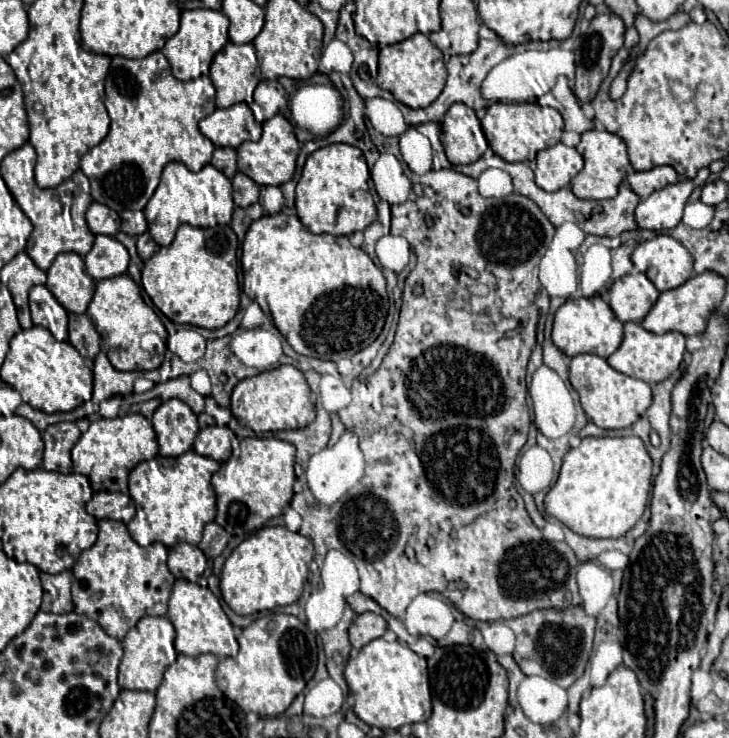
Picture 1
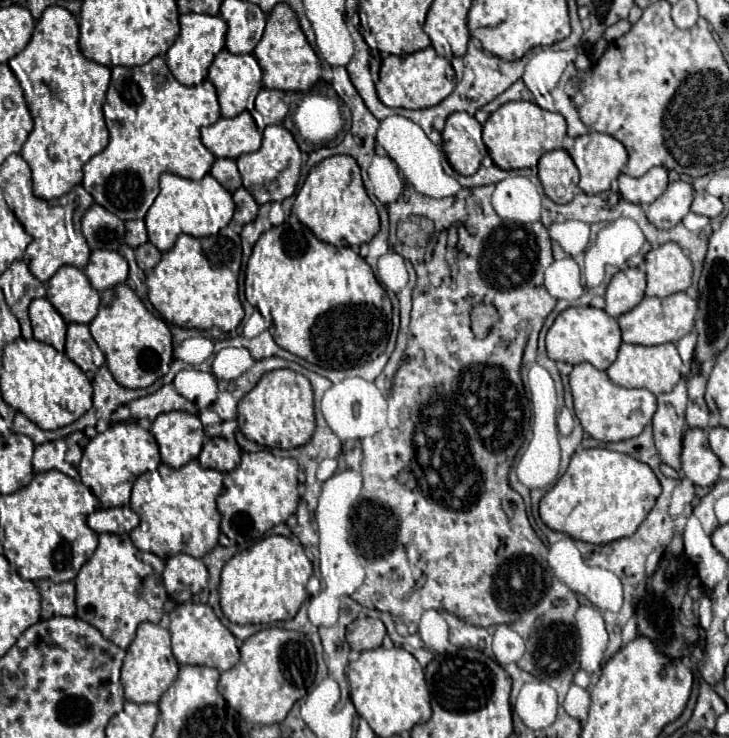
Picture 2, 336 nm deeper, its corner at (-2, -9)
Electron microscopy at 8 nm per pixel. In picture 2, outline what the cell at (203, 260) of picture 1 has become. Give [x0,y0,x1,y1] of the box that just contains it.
[148,228,244,332]

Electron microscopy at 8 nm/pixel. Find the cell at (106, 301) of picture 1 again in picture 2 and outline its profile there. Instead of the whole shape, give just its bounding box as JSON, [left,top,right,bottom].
[90,284,172,388]

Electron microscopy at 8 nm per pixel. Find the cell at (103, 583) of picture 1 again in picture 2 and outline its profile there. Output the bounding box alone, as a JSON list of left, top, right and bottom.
[74,534,168,648]

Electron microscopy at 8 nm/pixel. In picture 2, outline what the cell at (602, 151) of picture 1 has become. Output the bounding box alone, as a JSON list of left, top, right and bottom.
[568,130,628,194]

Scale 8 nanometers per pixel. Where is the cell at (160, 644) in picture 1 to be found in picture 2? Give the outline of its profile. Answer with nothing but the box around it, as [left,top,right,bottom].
[122,622,179,702]

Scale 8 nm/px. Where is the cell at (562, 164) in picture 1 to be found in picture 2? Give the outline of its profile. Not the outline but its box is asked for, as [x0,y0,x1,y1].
[538,150,580,204]

